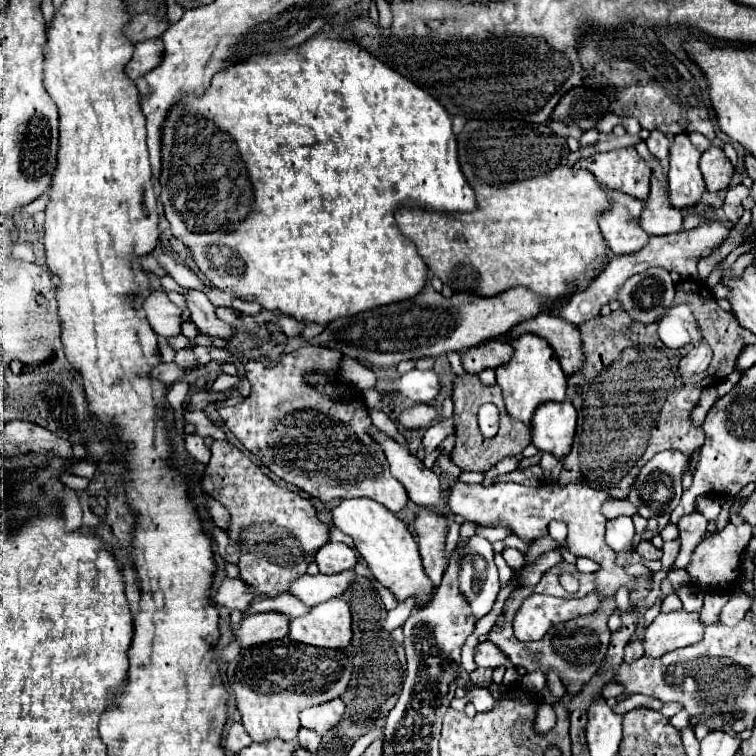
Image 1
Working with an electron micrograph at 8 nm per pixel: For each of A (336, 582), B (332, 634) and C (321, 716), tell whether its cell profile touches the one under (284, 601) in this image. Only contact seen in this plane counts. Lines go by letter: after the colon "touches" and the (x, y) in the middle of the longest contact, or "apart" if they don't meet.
A: touches (299, 599)
B: touches (301, 616)
C: apart

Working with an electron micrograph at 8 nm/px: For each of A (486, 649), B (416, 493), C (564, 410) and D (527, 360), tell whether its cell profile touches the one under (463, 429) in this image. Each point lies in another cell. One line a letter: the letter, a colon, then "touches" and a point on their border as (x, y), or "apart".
A: apart
B: apart
C: touches (530, 433)
D: touches (505, 407)

